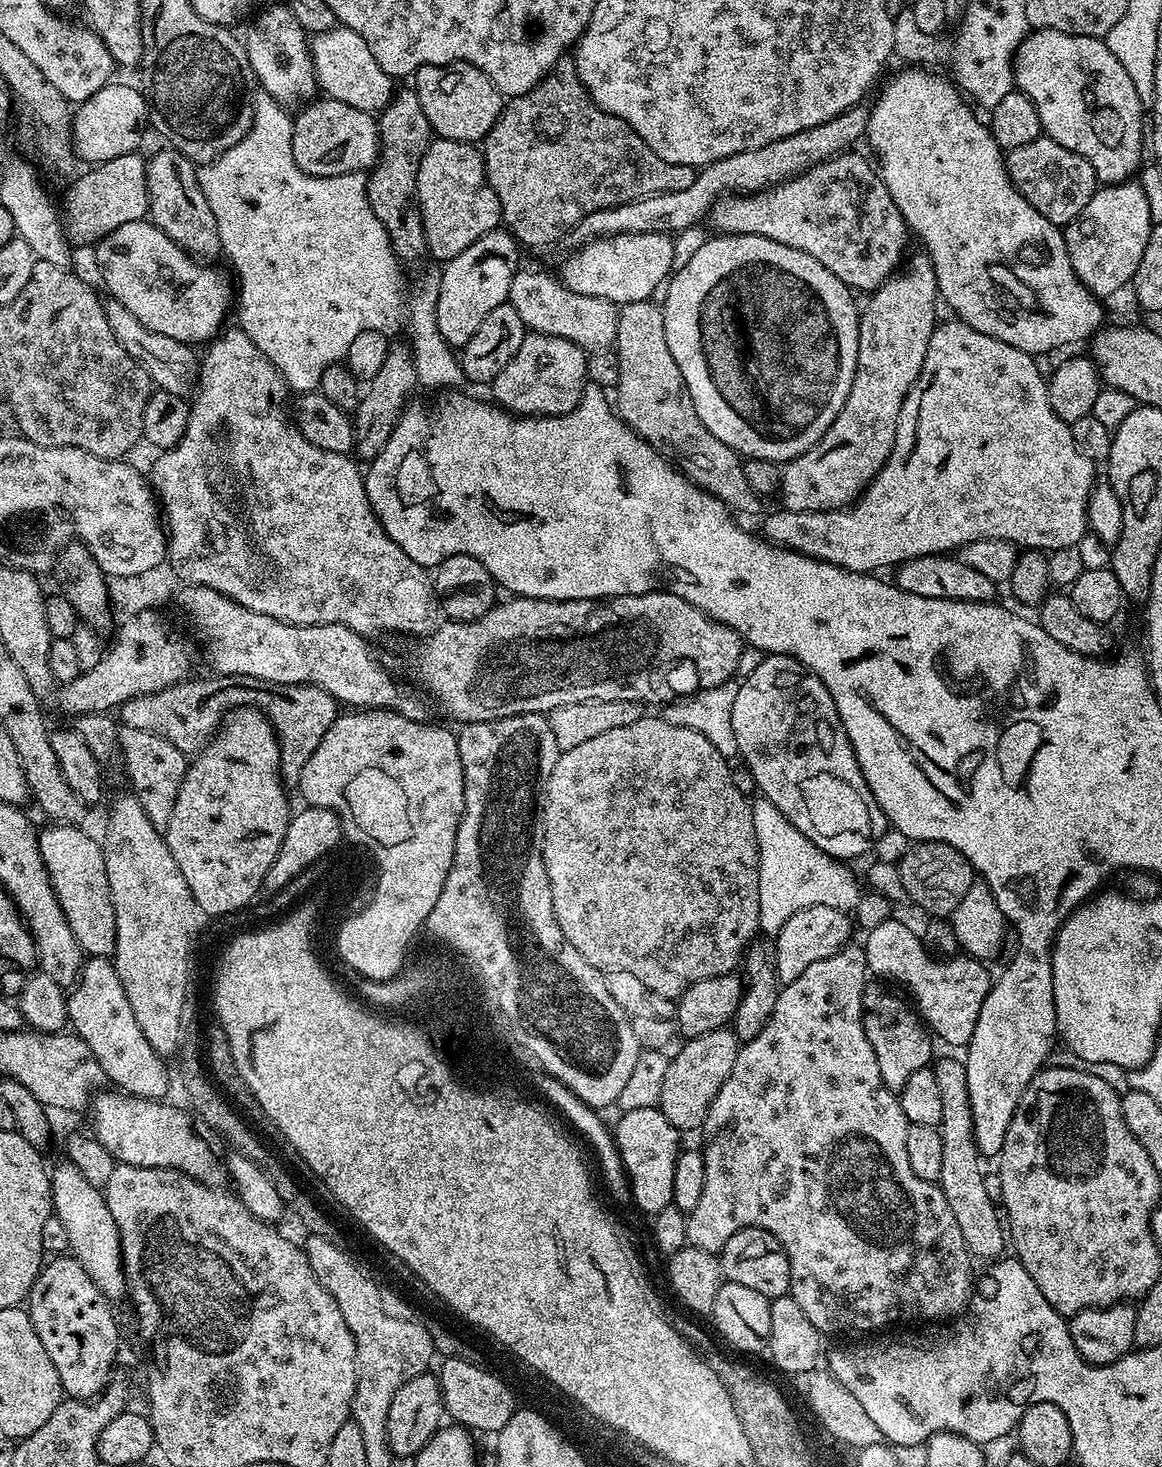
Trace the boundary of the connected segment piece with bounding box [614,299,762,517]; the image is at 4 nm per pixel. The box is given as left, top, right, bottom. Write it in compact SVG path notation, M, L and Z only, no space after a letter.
M655 299L619 305L614 351L618 358L614 407L620 419L657 452L667 453L675 467L696 487L715 496L741 517L759 517L762 497L750 490L740 453L726 446L726 442L718 442L718 438L702 426L702 418L698 418L698 410L694 410L682 370L678 370L678 362L674 362L674 354L670 354L670 346L666 346L664 309Z

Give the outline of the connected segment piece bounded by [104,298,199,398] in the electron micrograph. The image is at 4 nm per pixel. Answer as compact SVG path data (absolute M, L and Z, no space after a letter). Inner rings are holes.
M107 299L104 305L104 313L119 345L142 365L153 385L159 391L178 394L185 398L193 393L199 379L199 357L197 351L191 345L151 331L138 322L138 318L134 317L134 314L131 314L130 310L127 310L126 306L123 306L117 300Z

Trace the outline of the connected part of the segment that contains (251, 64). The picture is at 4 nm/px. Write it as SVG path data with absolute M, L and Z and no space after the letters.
M287 3L272 4L265 12L255 13L256 21L243 37L244 53L248 56L247 67L251 75L261 84L263 91L273 96L282 106L303 105L317 95L316 75L312 69L312 49L310 36L298 26L298 18L288 8Z

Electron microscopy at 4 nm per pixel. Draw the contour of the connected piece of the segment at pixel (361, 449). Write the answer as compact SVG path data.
M401 344L391 345L390 351L386 354L386 362L382 362L382 370L378 370L376 377L365 387L368 388L365 392L363 389L354 409L356 429L354 452L364 462L372 461L382 450L382 446L386 446L394 426L400 421L401 412L406 407L406 401L409 399L407 396L418 388L416 368L412 365L411 347Z

